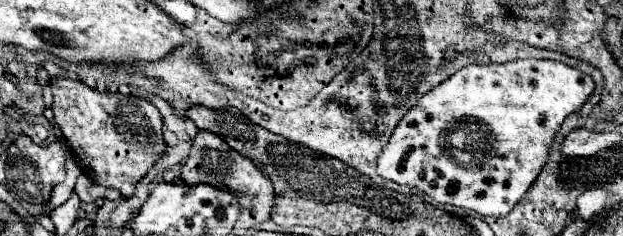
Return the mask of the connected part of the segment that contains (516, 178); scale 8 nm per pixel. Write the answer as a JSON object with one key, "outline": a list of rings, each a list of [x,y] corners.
{"outline":[[[520,59],[520,61],[510,61],[510,63],[500,63],[500,65],[468,65],[464,69],[460,69],[458,73],[454,73],[454,77],[442,81],[440,85],[436,85],[434,89],[430,89],[430,93],[426,93],[418,105],[406,113],[406,117],[400,121],[400,125],[396,127],[396,131],[390,137],[390,143],[386,145],[386,149],[382,151],[382,157],[378,159],[378,173],[394,183],[400,185],[408,185],[412,189],[420,189],[426,195],[430,195],[434,201],[444,203],[444,205],[456,205],[456,207],[464,207],[464,209],[472,209],[482,217],[504,217],[510,213],[510,209],[526,195],[526,191],[532,187],[532,183],[536,181],[536,177],[540,175],[544,163],[548,161],[548,153],[550,153],[550,145],[556,137],[556,133],[560,131],[562,123],[566,121],[568,115],[576,113],[586,101],[588,97],[594,93],[596,83],[592,81],[590,75],[558,63],[558,61],[538,61],[538,59]]]}

